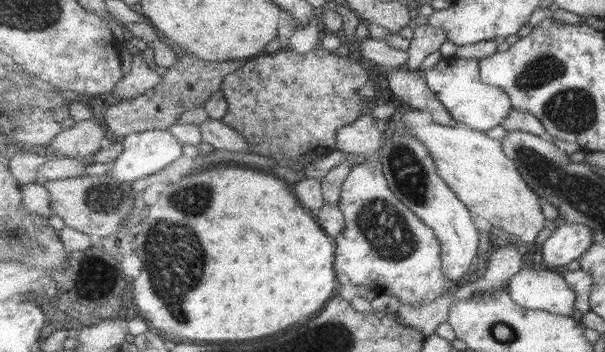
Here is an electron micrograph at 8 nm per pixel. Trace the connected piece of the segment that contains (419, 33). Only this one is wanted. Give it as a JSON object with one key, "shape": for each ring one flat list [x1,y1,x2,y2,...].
{"shape":[[423,24,414,30,414,37,410,41,408,53,410,54,406,67,411,70,422,69,421,65,424,63,426,57,430,57,432,53,440,51,440,45,447,41,446,32,432,28,428,24]]}

